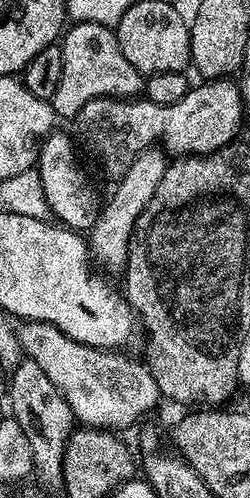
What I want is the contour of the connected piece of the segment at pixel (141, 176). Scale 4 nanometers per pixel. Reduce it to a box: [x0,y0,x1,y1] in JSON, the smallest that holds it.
[89,147,169,273]

